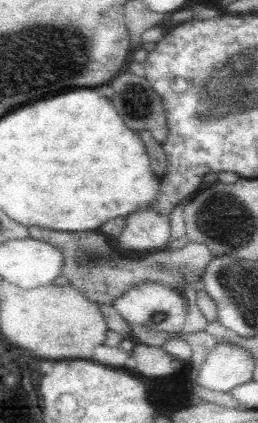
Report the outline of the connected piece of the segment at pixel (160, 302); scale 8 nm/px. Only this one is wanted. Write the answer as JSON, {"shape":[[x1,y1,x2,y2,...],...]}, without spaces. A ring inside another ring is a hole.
{"shape":[[145,280,135,284,126,291,123,297,119,297,113,304,114,308,121,314,121,317,130,323,145,326,157,331,167,333,178,333,183,329,187,309,183,297,177,290,169,288,159,282]]}

